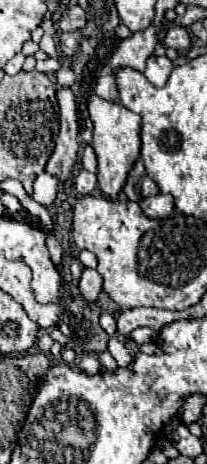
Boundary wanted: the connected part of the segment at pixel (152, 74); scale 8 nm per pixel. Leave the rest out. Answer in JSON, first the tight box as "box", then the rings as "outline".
{"box":[143,56,175,88],"outline":[[[151,56],[143,74],[147,76],[147,80],[153,86],[161,88],[167,82],[167,78],[169,78],[169,74],[171,74],[173,68],[175,68],[175,64],[167,56]]]}

